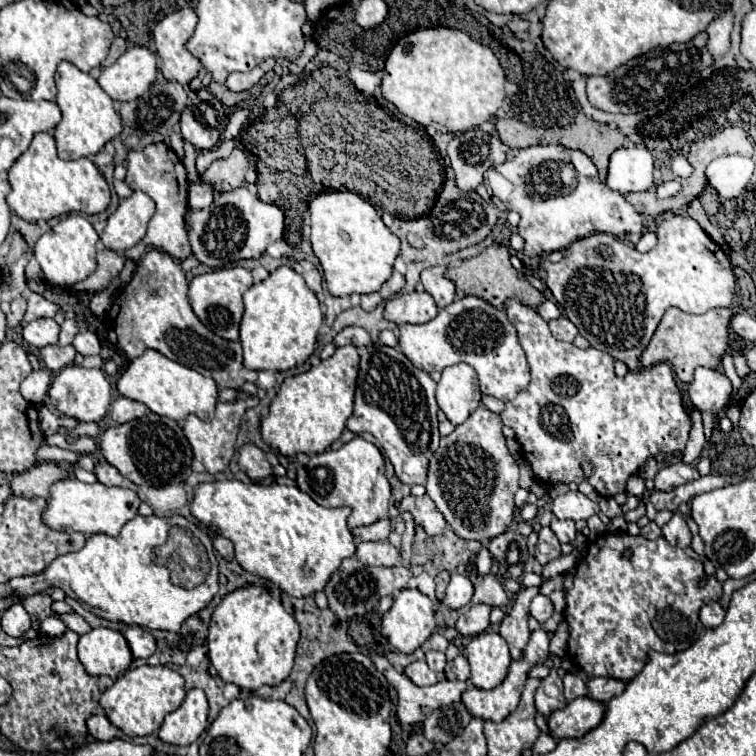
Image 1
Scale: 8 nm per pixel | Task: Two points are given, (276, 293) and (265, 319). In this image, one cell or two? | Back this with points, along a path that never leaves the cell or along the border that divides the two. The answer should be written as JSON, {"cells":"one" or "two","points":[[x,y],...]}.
{"cells":"one","points":[[280,305]]}

